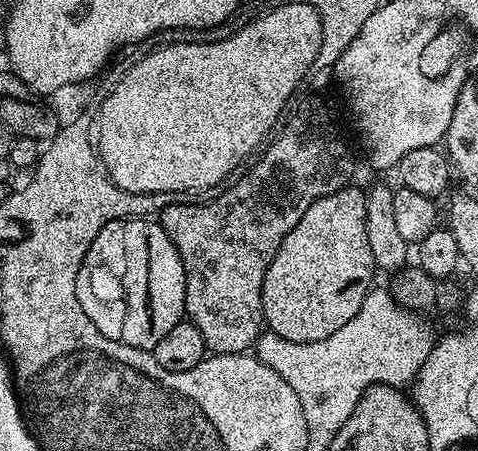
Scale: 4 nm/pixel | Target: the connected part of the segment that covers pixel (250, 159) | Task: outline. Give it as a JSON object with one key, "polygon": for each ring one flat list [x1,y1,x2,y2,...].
{"polygon":[[296,92,277,115,277,123,267,132,262,146,254,149,236,169,224,179,222,185,206,194,207,201,198,205,195,199,179,199,158,210,157,224,169,235,177,247,183,264,187,290,185,313,201,331,212,354,247,353,254,346,263,321,263,284,265,271,273,263,273,255,281,247,281,239,297,227,297,221,279,221,279,209,304,209,309,211,317,199,333,195,333,191,348,188,355,161,351,158,351,145,343,130,343,117,331,101,315,93]]}

